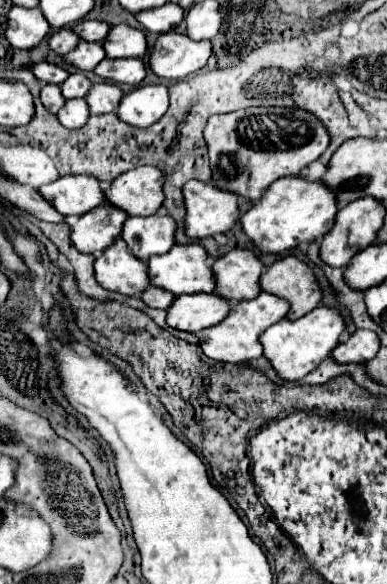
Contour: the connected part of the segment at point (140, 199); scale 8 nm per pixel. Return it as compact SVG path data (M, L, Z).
M157 166L133 168L111 182L105 200L129 216L153 216L163 204L163 172Z

